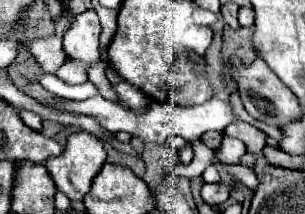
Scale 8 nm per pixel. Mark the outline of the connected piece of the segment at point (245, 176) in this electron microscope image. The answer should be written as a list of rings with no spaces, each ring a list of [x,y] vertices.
[[[230,165],[230,167],[226,167],[226,169],[228,169],[230,177],[236,179],[238,183],[242,183],[242,185],[246,185],[246,187],[250,187],[250,189],[256,189],[256,187],[258,187],[258,177],[256,177],[254,169],[242,167],[242,165]]]

